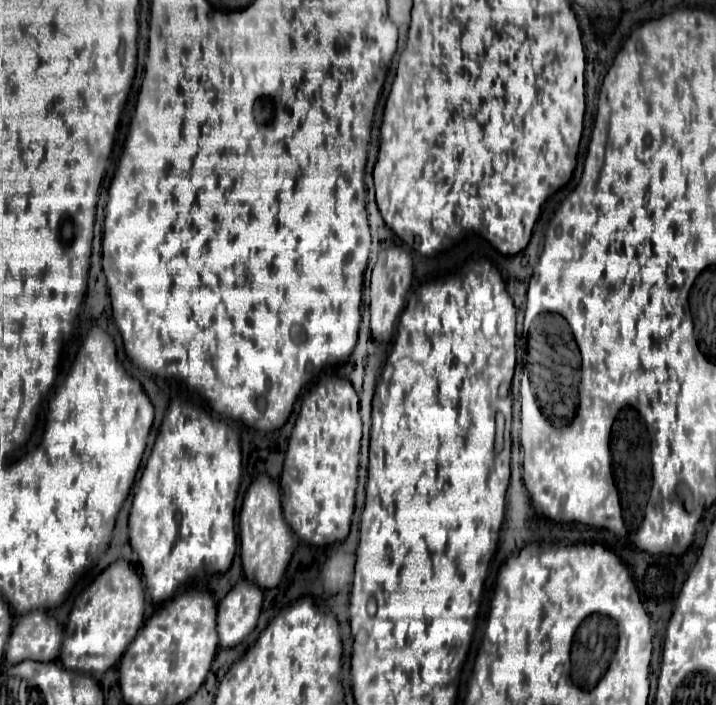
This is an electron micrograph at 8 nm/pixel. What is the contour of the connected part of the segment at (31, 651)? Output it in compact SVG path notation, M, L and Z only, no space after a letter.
M30 612L12 628L6 648L6 662L20 664L24 660L54 662L62 646L62 628L44 612Z

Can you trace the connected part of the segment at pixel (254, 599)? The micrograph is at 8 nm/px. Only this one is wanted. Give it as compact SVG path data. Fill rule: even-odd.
M240 580L218 604L218 642L222 648L238 646L254 628L262 608L262 588Z

